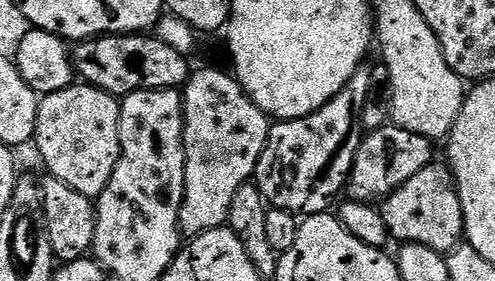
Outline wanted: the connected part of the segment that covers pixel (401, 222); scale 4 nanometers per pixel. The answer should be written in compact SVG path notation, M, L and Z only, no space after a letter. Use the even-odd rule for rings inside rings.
M432 164L421 168L417 176L405 180L401 188L397 188L382 199L381 209L388 235L394 241L396 238L396 243L421 244L425 248L433 248L437 253L447 256L464 241L461 200L455 187L455 175L446 165Z

